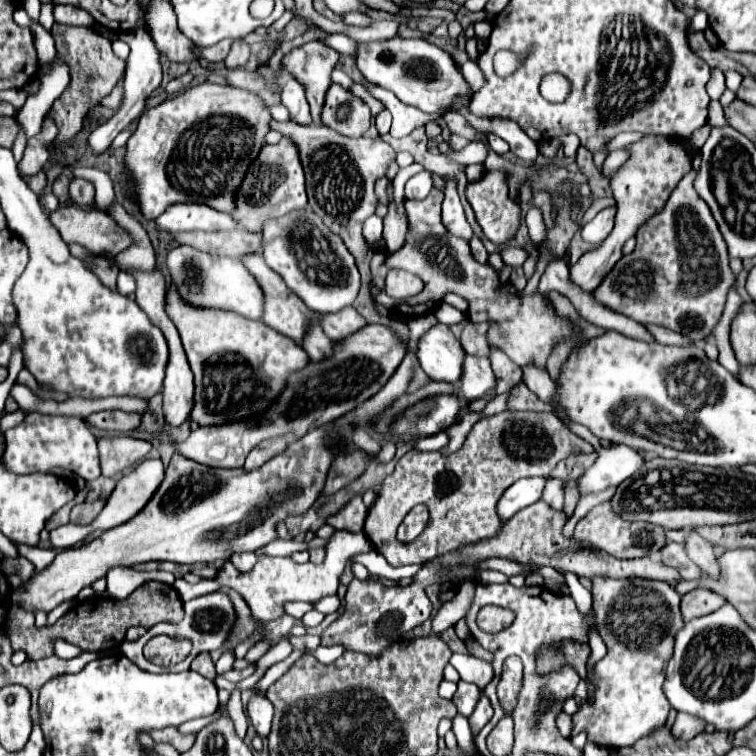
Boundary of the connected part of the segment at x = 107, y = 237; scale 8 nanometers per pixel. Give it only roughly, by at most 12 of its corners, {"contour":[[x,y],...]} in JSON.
{"contour":[[104,211],[48,215],[66,243],[114,257],[128,233]]}

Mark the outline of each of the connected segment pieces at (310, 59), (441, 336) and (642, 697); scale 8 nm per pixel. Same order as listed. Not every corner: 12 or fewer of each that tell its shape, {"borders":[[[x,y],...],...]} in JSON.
{"borders":[[[322,41],[284,57],[284,69],[306,85],[314,125],[340,55]],[[442,323],[418,343],[420,367],[434,381],[460,383],[460,341]],[[596,577],[608,653],[574,735],[622,749],[672,709],[662,675],[684,625],[680,595]]]}

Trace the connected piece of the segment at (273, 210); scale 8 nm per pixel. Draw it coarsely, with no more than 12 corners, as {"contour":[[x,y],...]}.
{"contour":[[292,139],[250,165],[232,217],[262,231],[308,201]]}

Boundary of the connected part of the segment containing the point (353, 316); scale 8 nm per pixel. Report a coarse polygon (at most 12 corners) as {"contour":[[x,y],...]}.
{"contour":[[354,307],[322,317],[332,341],[342,341],[366,327]]}

